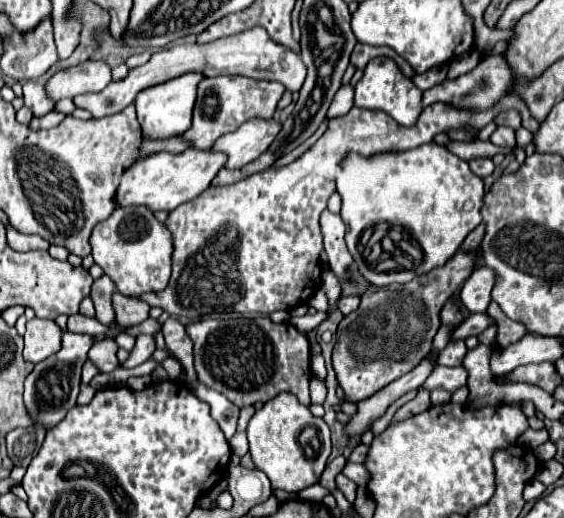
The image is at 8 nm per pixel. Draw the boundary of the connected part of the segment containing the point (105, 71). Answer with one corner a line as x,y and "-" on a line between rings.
85,61
65,71
55,73
47,83
47,93
51,99
59,101
63,97
75,97
79,93
101,91
111,83
111,67
105,61

